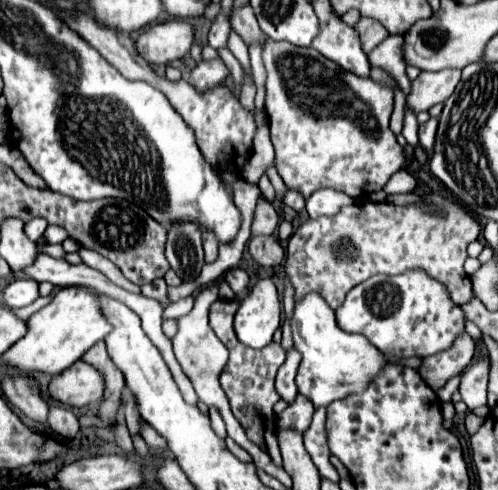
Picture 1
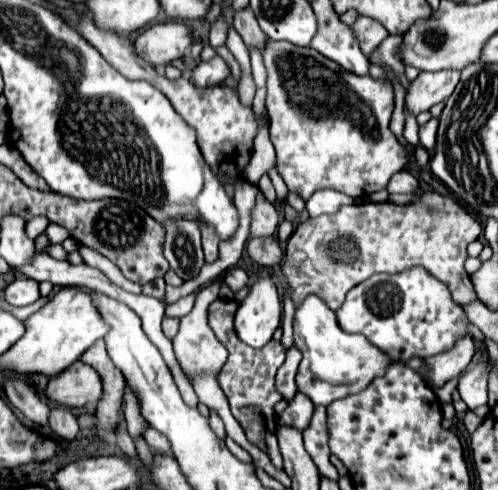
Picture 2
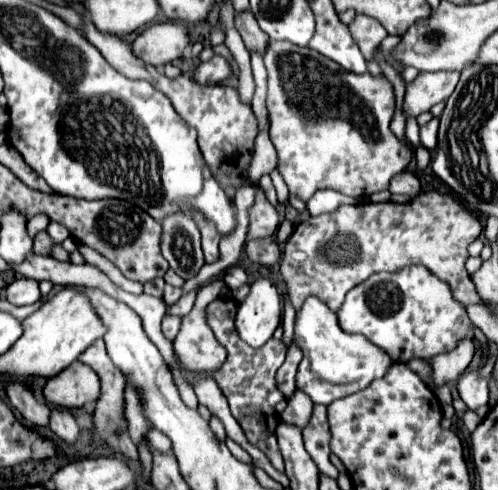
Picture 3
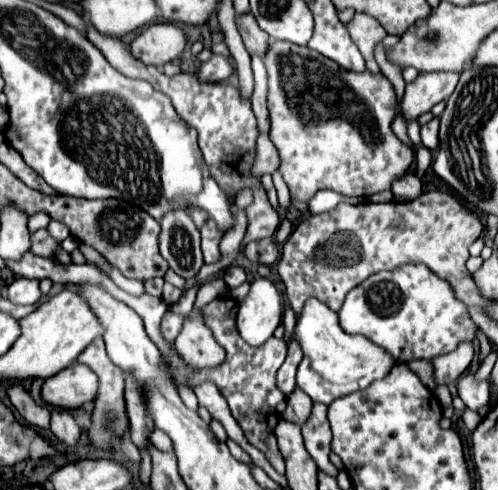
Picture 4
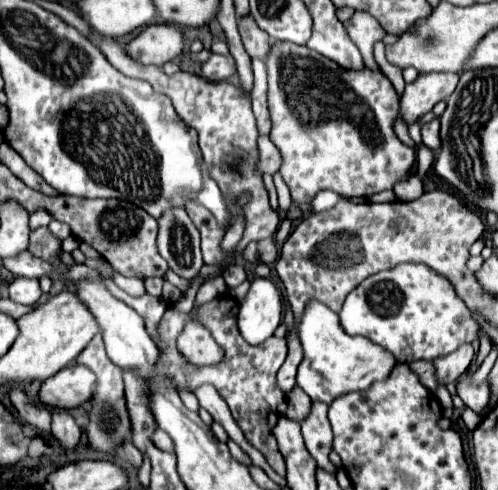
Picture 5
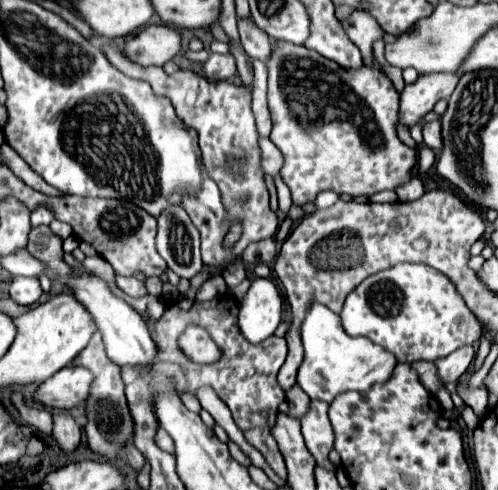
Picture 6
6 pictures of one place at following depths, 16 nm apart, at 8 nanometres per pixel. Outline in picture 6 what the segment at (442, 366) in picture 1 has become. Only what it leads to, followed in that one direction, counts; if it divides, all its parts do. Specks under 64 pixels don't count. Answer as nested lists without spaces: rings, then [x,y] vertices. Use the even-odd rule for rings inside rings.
[[[464,346],[464,348],[454,350],[454,352],[448,354],[446,358],[436,360],[434,364],[438,366],[440,380],[442,380],[444,384],[456,382],[456,380],[468,370],[472,358],[474,358],[474,348],[472,348],[472,346]]]

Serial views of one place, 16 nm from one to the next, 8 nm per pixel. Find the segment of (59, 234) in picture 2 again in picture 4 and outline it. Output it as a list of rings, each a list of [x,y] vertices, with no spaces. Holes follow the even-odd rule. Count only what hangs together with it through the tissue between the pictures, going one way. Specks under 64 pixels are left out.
[[[52,220],[52,222],[48,224],[48,230],[50,230],[50,234],[52,234],[58,242],[62,242],[62,240],[66,240],[66,238],[70,236],[68,226],[66,226],[66,224],[60,224],[60,222],[56,222],[56,220]]]

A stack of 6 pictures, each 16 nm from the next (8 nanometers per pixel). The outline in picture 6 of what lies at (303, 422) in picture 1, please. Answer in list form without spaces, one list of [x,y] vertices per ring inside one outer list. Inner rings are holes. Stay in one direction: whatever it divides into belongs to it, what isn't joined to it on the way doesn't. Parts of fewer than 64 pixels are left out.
[[[294,384],[292,388],[288,388],[286,400],[290,404],[290,412],[288,414],[294,416],[294,418],[302,418],[302,414],[308,410],[308,404],[310,404],[308,394],[304,394],[298,384]]]

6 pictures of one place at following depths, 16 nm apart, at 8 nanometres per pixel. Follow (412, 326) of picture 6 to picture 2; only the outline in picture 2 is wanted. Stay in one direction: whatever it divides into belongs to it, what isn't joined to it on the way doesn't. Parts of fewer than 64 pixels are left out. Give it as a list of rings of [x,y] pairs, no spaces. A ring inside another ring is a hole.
[[[408,268],[398,274],[376,274],[364,280],[346,294],[336,316],[344,332],[364,334],[374,346],[400,362],[414,356],[426,360],[454,348],[456,340],[470,336],[470,322],[462,304],[456,304],[448,286],[428,276],[424,268]]]

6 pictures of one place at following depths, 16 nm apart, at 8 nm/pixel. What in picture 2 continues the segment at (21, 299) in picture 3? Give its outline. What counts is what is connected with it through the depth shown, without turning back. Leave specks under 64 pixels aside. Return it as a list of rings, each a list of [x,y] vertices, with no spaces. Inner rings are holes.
[[[16,278],[12,284],[6,286],[4,298],[12,306],[28,306],[40,298],[38,282],[30,278]]]

